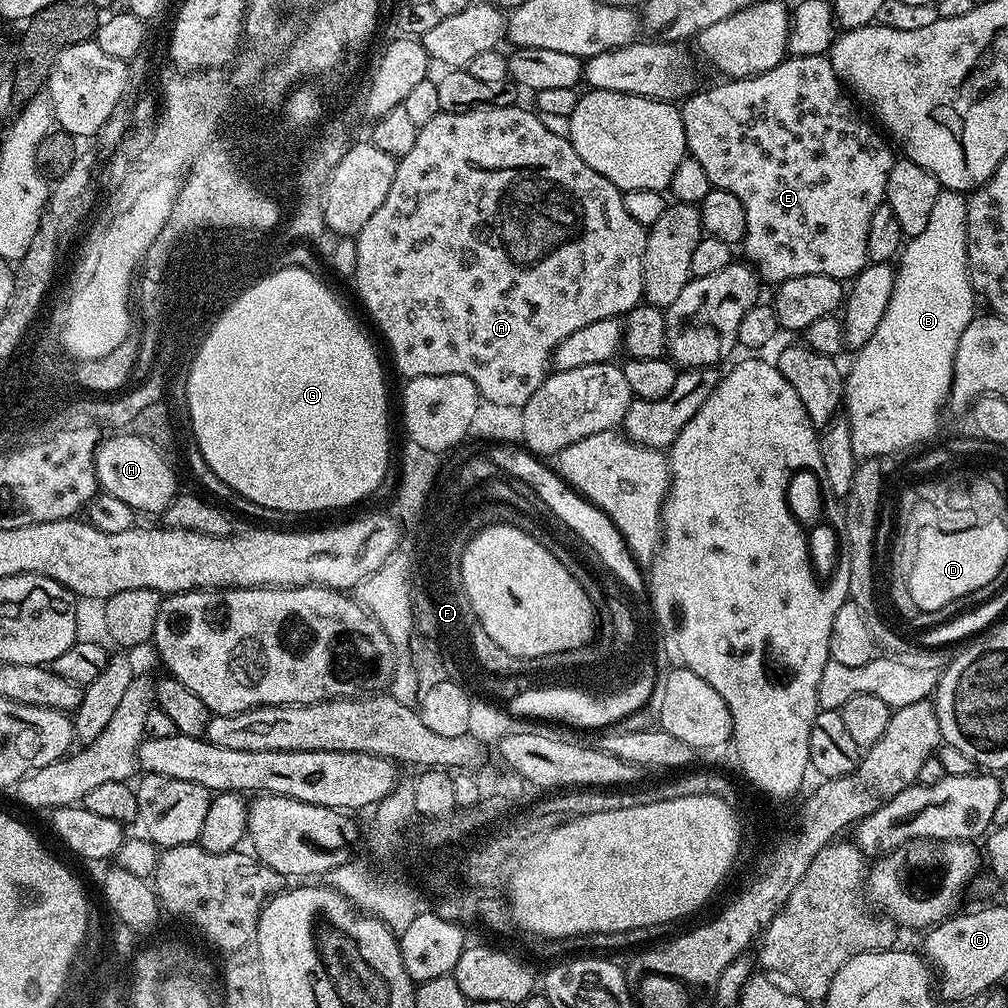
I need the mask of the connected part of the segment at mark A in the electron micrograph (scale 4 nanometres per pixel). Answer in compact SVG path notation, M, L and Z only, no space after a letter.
M494 106L493 108L473 108L466 112L440 111L437 116L430 118L430 122L426 122L426 126L419 128L420 133L418 138L414 138L414 146L410 149L410 154L399 157L394 182L390 182L390 194L386 194L386 202L382 202L382 206L378 206L378 210L374 210L370 222L366 222L366 226L362 226L362 230L356 233L354 237L357 246L357 268L354 282L356 282L356 292L360 295L360 300L364 303L369 318L376 323L377 330L384 335L384 340L388 343L389 350L392 351L392 360L396 363L394 368L397 373L405 378L437 376L438 374L462 374L466 378L470 378L470 382L474 382L474 386L479 390L483 399L489 400L491 403L498 403L501 406L514 406L523 409L524 404L534 394L534 390L538 390L538 386L542 386L544 379L550 375L554 350L563 340L570 338L570 334L574 334L574 330L582 330L582 326L590 326L590 322L598 322L602 318L623 317L644 300L642 262L646 254L648 234L641 224L634 222L634 218L630 218L630 214L624 205L624 192L616 188L614 182L610 182L602 174L598 174L598 170L590 170L590 166L586 166L586 162L582 162L582 158L578 158L578 150L574 150L574 146L568 140L567 135L560 133L559 136L554 129L547 128L544 125L547 123L535 111L529 110L527 112L526 109L520 107Z

